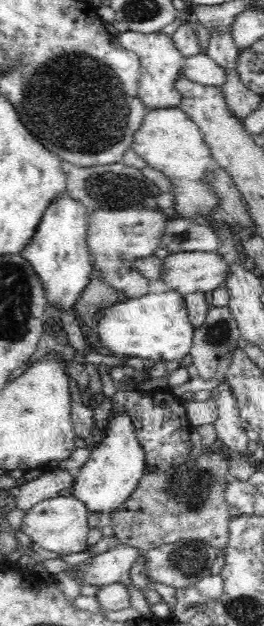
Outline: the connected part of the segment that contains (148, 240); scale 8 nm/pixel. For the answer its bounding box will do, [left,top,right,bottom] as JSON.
[86,206,171,298]

